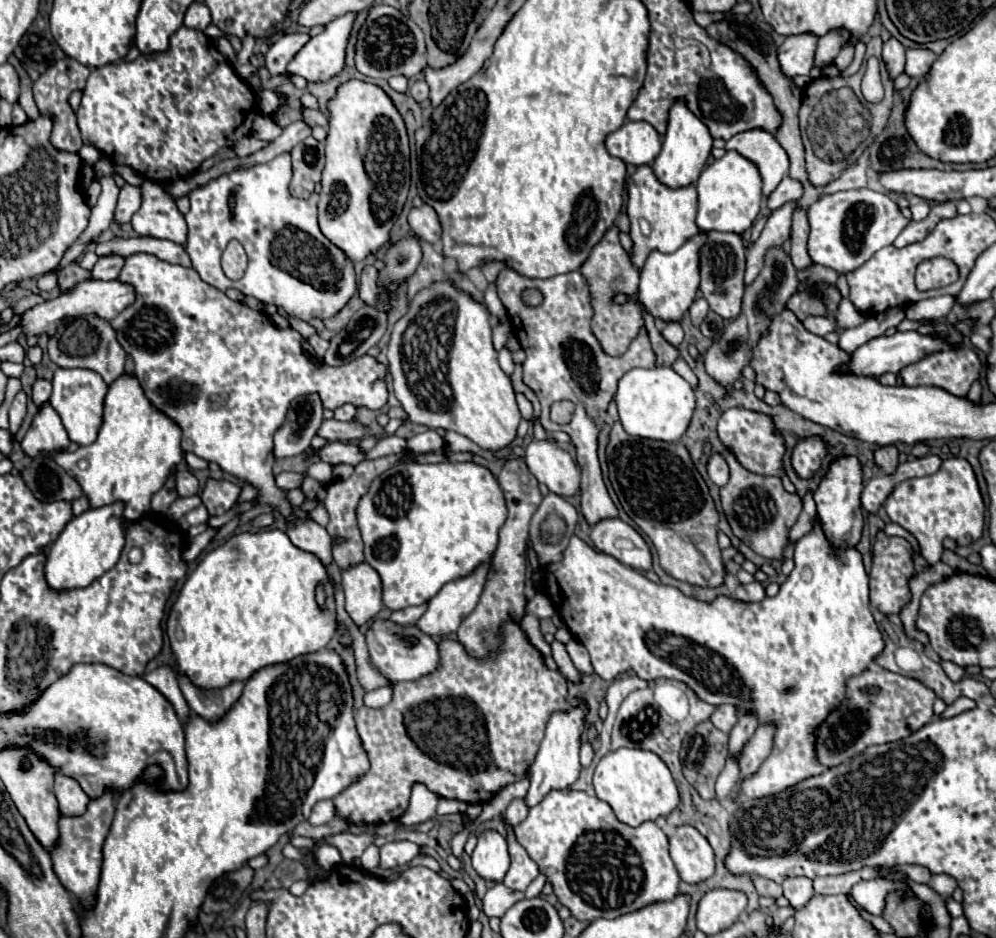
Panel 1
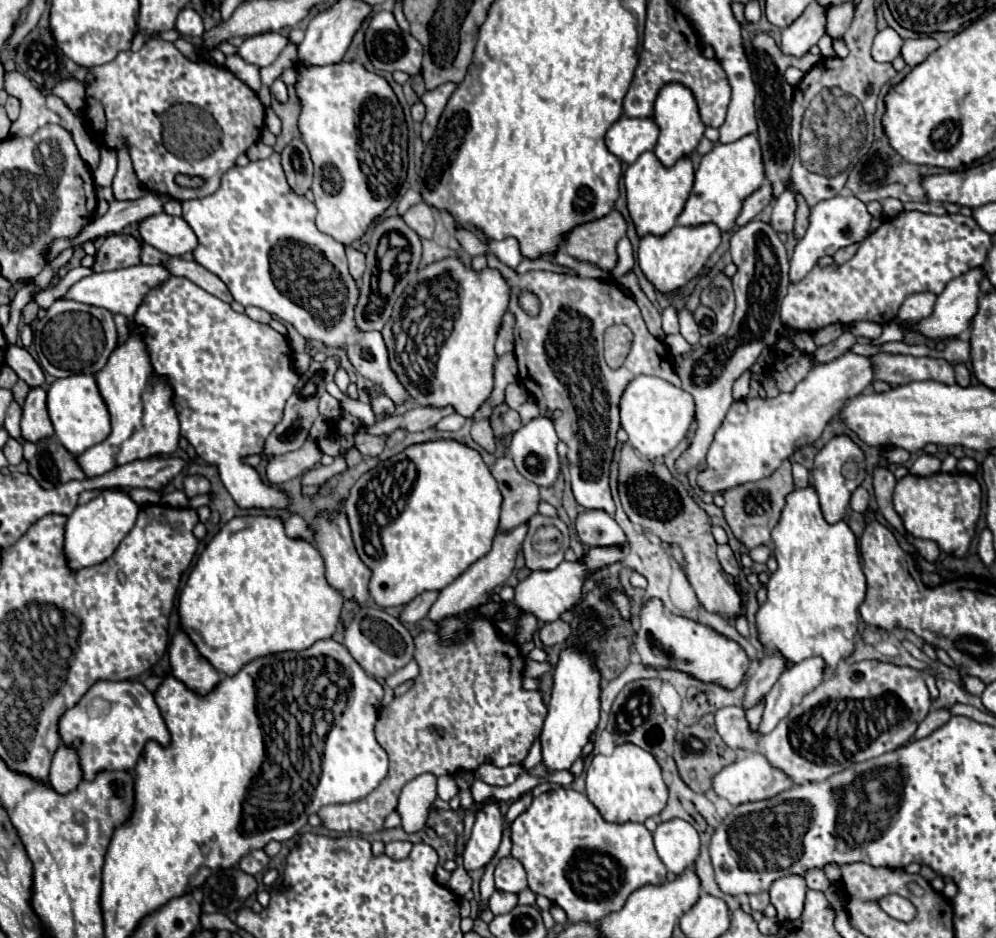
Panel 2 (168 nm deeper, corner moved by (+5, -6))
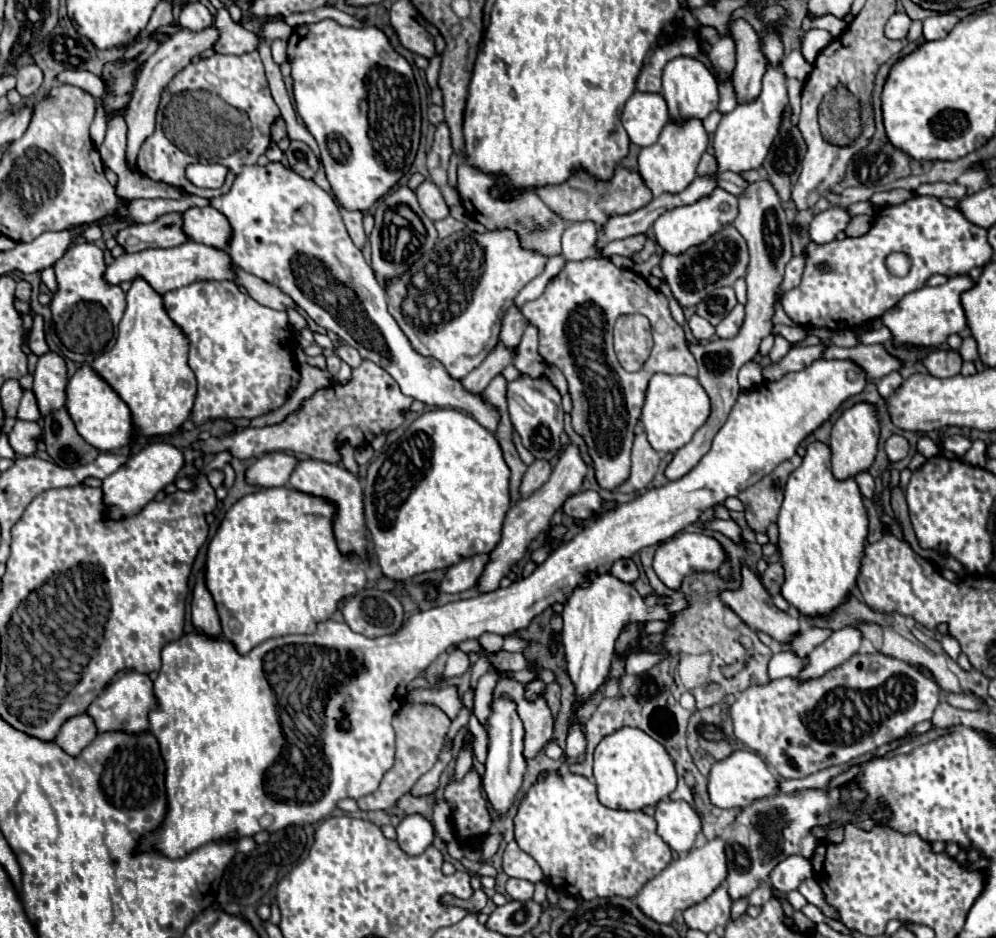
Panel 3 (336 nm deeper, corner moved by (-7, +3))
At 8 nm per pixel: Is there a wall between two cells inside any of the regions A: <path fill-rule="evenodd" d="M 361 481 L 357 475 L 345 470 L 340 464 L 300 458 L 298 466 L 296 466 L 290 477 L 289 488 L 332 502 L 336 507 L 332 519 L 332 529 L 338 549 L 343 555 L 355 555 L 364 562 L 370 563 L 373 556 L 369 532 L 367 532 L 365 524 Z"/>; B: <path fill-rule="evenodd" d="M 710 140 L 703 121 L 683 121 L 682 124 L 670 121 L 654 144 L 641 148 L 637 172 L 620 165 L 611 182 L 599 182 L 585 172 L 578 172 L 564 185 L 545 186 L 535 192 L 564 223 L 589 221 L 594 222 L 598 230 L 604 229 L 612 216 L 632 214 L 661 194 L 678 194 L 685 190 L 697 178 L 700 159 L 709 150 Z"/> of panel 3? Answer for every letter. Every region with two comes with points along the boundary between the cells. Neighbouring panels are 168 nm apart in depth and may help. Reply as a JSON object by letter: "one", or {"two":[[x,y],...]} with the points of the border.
{"A":"one","B":{"two":[[636,172],[651,191],[653,197]]}}

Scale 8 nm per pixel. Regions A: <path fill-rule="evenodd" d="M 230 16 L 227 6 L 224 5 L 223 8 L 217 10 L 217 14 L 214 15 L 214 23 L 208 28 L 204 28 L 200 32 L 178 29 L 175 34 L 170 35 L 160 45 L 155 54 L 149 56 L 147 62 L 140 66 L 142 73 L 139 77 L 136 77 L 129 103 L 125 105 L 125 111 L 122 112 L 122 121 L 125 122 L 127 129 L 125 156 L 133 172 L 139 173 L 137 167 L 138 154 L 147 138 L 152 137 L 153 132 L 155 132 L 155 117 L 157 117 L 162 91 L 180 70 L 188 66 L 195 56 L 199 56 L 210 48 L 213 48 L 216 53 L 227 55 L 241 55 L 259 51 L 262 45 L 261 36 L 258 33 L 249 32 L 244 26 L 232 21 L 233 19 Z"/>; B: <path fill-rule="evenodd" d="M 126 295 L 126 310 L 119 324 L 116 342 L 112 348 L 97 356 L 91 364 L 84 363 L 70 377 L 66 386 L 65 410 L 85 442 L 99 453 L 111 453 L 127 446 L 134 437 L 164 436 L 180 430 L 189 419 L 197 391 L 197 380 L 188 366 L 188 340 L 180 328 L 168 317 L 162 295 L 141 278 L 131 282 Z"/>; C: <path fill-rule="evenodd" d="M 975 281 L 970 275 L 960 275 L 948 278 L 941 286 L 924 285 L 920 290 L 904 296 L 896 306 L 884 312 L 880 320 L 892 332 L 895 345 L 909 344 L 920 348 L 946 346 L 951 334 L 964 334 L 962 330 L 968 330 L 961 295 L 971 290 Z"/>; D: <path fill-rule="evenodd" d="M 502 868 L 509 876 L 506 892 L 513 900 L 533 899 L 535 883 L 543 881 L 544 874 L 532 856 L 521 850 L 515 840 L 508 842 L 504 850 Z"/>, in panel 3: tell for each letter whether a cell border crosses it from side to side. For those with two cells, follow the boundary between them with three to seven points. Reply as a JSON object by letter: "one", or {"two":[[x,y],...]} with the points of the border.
{"A":{"two":[[212,25],[215,25],[220,31],[218,40],[213,45],[214,48]]},"B":{"two":[[90,364],[127,406],[131,416],[132,434],[134,436]]},"C":"one","D":{"two":[[509,878],[527,879],[534,883]]}}

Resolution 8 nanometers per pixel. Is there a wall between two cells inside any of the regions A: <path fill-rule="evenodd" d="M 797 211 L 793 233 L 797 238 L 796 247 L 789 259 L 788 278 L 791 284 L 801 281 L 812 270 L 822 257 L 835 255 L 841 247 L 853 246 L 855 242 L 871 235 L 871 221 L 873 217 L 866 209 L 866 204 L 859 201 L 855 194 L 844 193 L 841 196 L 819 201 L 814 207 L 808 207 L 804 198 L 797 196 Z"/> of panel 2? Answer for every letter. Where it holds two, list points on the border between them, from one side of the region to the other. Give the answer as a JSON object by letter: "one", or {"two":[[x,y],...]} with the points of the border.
{"A":{"two":[[811,208],[808,215],[807,228],[799,240]]}}

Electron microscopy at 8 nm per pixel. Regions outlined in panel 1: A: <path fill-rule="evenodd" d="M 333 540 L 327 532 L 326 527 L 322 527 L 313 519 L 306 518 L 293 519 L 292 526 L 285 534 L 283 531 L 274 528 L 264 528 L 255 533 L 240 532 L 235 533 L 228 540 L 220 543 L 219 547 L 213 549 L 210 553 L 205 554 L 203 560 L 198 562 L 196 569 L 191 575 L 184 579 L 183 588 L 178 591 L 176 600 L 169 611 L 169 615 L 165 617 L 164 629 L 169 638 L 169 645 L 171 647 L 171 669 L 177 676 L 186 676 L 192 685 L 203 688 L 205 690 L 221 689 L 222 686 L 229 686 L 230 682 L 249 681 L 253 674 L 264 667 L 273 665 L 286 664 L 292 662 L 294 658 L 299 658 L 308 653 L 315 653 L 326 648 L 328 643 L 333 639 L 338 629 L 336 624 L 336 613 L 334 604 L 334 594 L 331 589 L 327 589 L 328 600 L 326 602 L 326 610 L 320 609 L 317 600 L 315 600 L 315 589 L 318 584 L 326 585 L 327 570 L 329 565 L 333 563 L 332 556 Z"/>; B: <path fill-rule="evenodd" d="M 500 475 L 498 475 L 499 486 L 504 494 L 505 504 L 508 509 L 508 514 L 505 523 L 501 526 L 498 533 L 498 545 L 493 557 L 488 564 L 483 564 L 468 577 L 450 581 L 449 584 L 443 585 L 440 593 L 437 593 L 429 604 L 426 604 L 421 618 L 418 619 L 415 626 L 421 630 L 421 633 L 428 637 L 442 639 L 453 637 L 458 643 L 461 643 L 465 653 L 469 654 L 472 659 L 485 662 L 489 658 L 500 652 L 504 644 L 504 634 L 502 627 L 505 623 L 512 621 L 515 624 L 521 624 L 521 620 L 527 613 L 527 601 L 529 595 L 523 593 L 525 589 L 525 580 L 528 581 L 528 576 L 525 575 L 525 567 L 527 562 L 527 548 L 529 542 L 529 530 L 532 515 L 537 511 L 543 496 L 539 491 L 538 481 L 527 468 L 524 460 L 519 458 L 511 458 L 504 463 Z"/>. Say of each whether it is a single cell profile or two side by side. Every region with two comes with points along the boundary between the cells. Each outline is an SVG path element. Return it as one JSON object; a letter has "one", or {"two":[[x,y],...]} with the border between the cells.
{"A":{"two":[[286,534],[297,547],[310,552],[325,569]]},"B":{"two":[[488,563],[488,569],[478,600],[474,608],[460,623],[454,635]]}}

